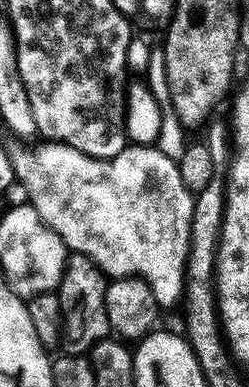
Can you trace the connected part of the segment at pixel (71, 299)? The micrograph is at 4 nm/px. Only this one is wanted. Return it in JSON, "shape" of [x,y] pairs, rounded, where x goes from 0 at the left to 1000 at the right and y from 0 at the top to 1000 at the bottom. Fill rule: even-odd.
{"shape":[[[297,651],[273,654],[253,721],[229,742],[237,793],[253,809],[245,894],[265,912],[345,917],[365,897],[386,894],[410,873],[434,871],[446,840],[414,793],[430,734],[434,721],[369,667]]]}

